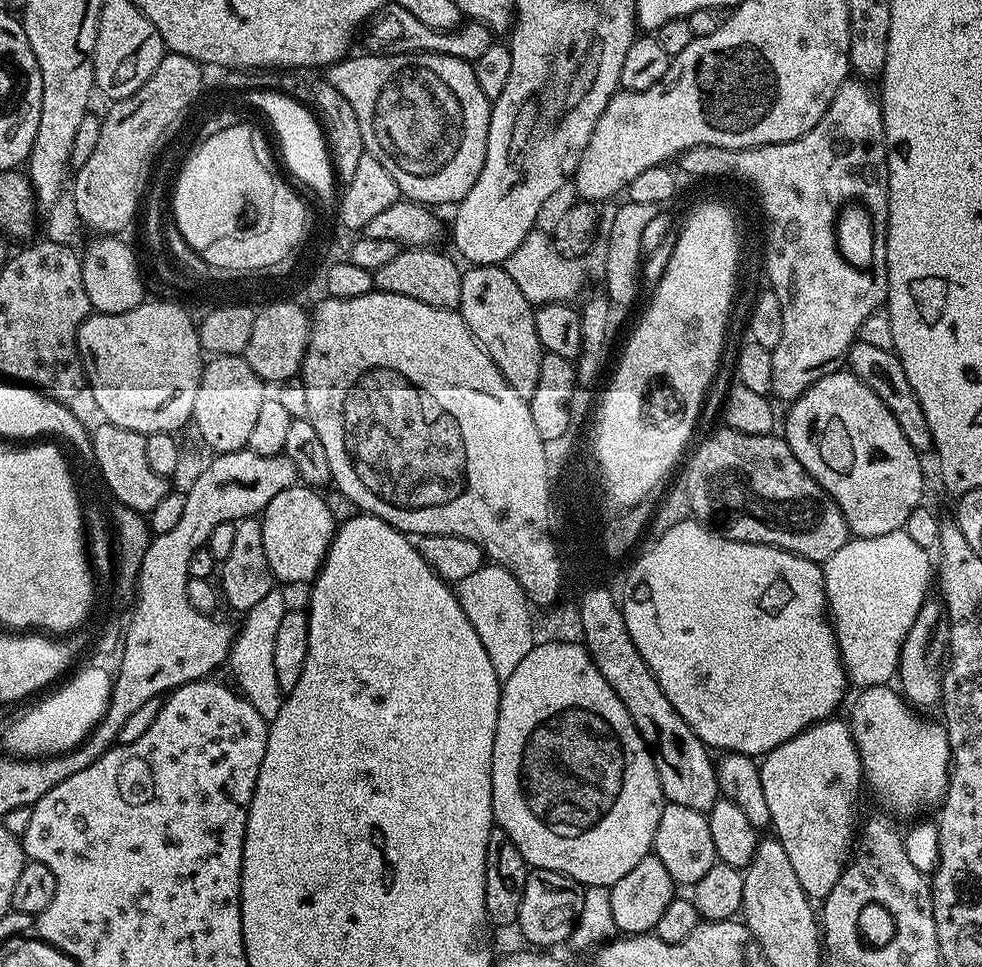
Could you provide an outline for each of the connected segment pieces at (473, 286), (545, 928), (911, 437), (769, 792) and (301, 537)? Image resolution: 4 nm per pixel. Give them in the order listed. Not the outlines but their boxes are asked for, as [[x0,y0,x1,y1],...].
[[458,264,545,397],[516,868,584,950],[846,339,934,454],[758,718,862,902],[260,486,337,585]]

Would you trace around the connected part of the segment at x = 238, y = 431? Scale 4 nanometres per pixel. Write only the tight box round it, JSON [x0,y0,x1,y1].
[191,355,266,454]

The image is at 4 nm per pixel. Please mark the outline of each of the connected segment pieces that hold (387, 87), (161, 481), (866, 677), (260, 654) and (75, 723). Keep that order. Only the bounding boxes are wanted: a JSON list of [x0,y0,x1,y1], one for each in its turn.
[[326,52,492,206],[90,422,170,514],[823,530,934,689],[227,590,286,721],[4,667,113,758]]

